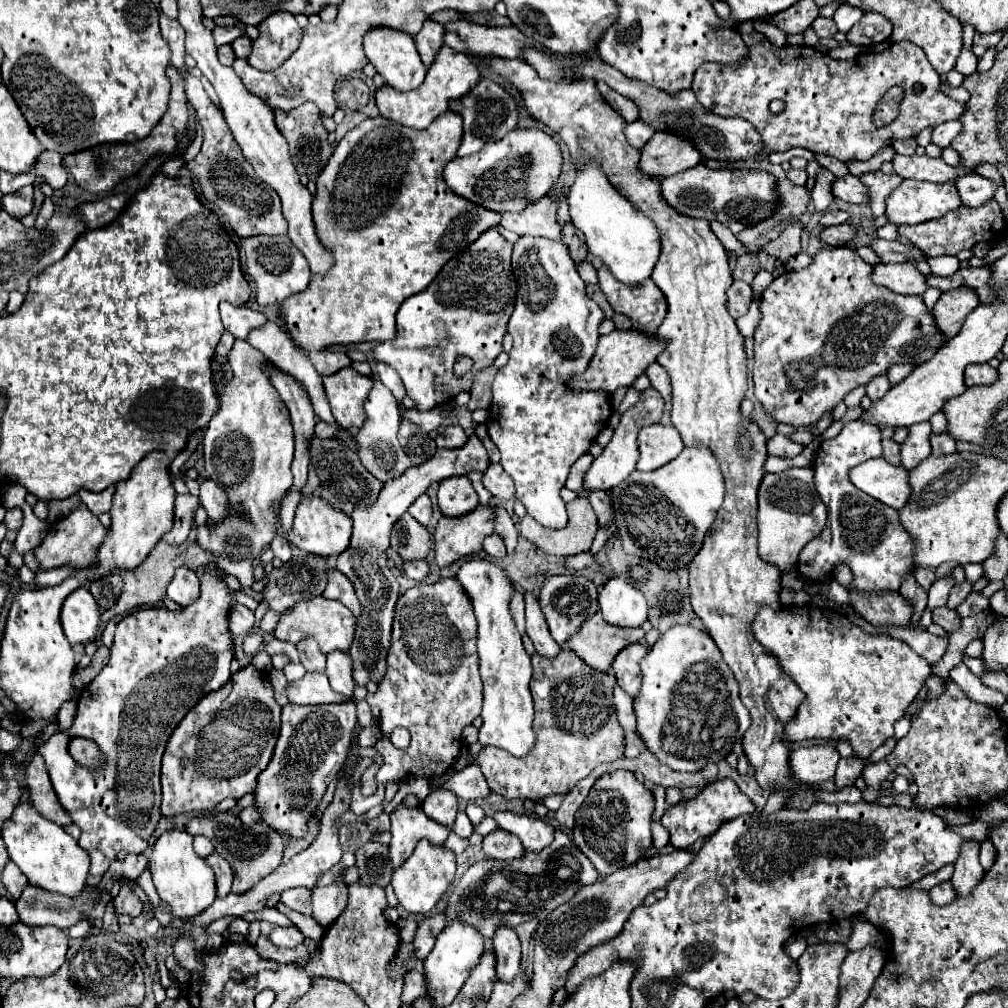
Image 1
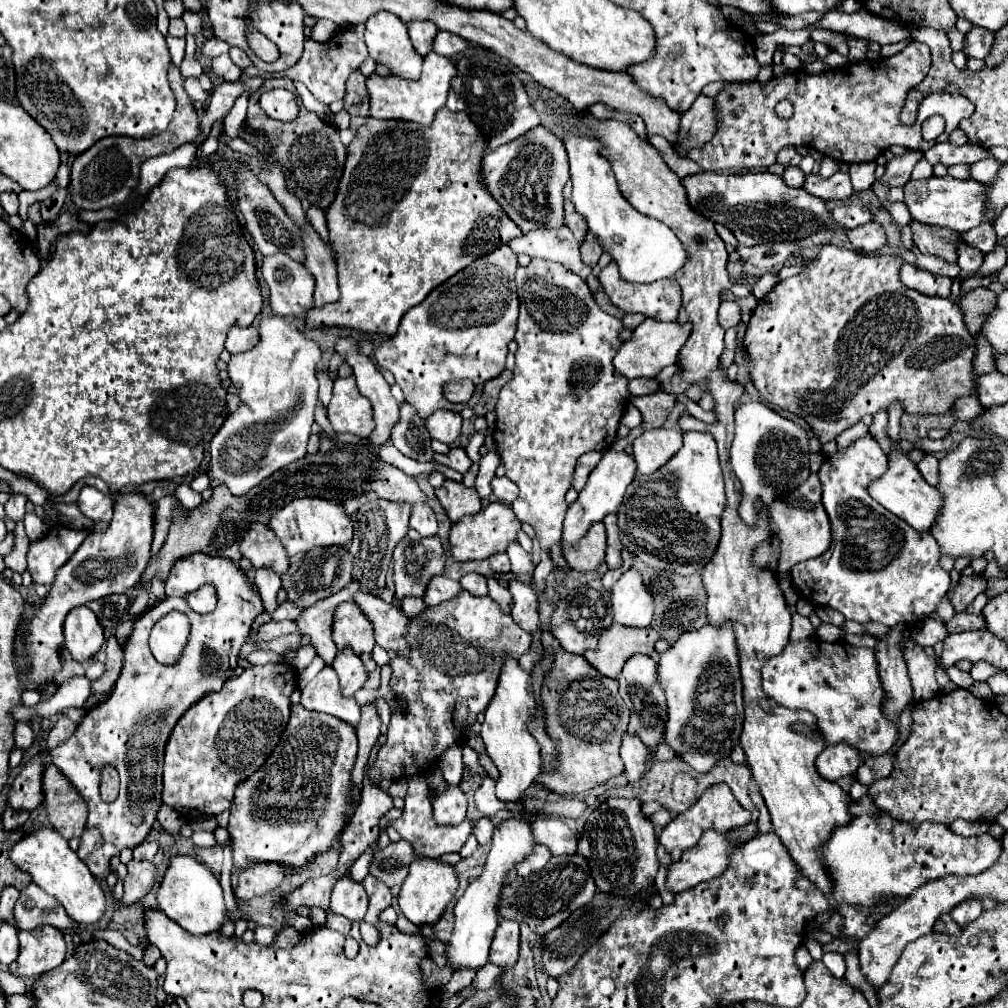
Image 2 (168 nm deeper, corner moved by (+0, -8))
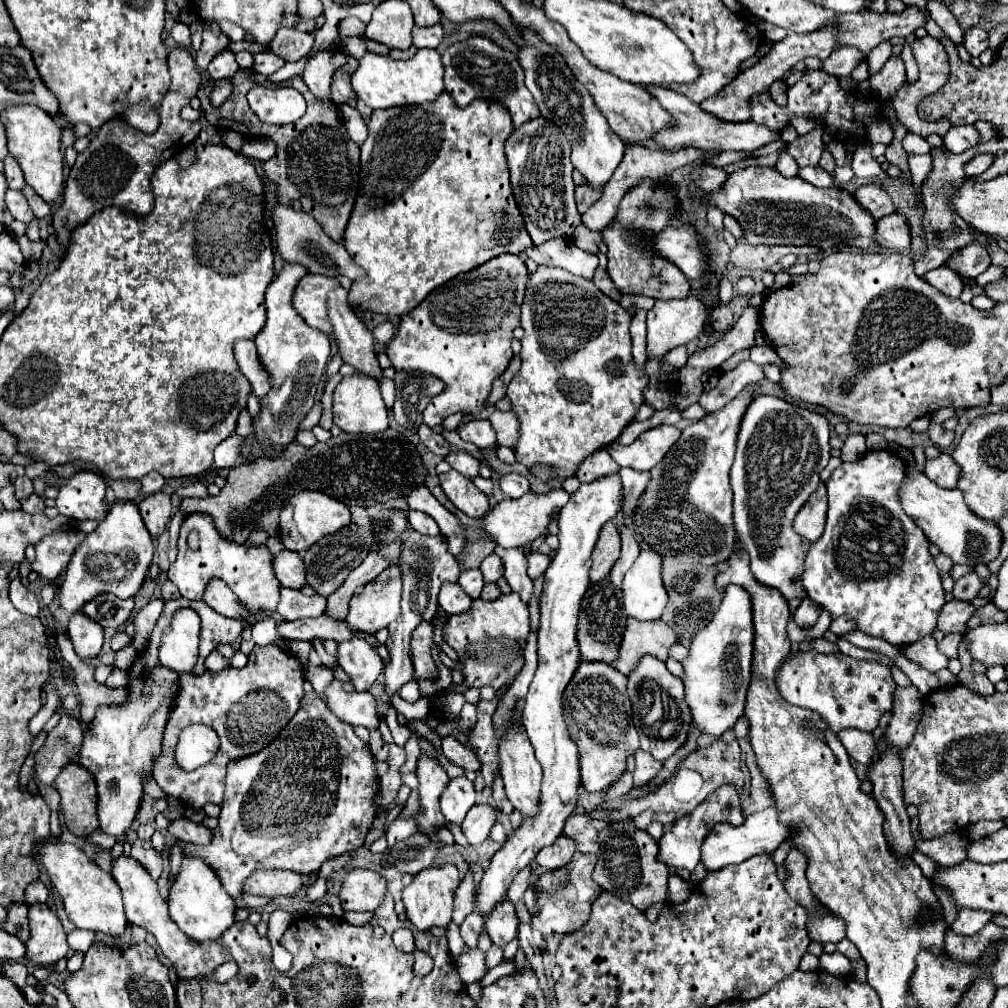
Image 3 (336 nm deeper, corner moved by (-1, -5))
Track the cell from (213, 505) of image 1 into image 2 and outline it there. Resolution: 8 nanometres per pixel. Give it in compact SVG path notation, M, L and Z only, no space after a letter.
M254 523L250 529L252 531L244 535L242 545L240 545L242 555L252 561L254 569L270 569L282 577L290 565L282 543L270 531L268 525Z

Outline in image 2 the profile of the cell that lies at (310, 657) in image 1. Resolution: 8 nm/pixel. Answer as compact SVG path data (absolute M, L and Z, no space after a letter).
M352 581L338 593L334 593L328 599L318 601L316 605L304 609L304 613L296 619L300 633L308 635L312 645L318 649L318 655L324 659L326 665L330 665L336 657L336 643L332 641L332 615L336 611L336 605L342 601L352 599L360 591L360 583Z

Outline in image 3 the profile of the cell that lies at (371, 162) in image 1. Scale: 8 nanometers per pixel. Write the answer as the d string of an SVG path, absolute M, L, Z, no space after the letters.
M441 94L441 98L437 98L437 102L431 102L429 106L395 106L389 110L373 110L373 116L369 120L369 136L367 140L361 144L361 172L359 172L359 186L361 192L355 200L351 218L347 222L345 234L341 244L345 246L345 250L349 252L349 256L353 258L353 262L357 266L361 266L365 270L365 276L353 280L351 290L349 290L349 304L355 308L363 308L375 314L383 314L383 316L405 316L407 312L411 312L413 308L417 308L425 296L435 290L437 286L445 284L447 280L455 278L457 274L469 272L471 268L477 268L479 264L485 264L487 260L499 256L499 254L521 254L525 248L529 248L533 242L523 226L523 218L517 210L517 204L513 200L511 194L511 186L509 186L509 170L507 170L507 162L505 162L505 154L503 154L503 144L509 138L509 134L513 132L513 126L509 122L509 114L505 114L505 110L501 110L501 106L493 106L489 102L471 102L467 108L459 108L453 98L449 98L449 94Z

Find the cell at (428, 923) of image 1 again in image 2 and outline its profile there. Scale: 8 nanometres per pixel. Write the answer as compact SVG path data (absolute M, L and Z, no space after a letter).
M448 907L448 909L442 913L442 919L434 925L434 931L436 931L438 941L446 941L446 939L452 935L452 921L454 921L454 913L452 913L452 909Z

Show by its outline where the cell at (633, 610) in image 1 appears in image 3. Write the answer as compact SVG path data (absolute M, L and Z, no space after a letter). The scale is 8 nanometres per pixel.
M643 548L623 578L623 604L629 618L657 620L667 604L661 582L661 556Z

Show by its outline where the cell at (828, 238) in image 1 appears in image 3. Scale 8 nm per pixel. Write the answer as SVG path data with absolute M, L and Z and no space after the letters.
M889 214L875 222L875 244L887 250L903 252L911 244L907 222L901 214Z

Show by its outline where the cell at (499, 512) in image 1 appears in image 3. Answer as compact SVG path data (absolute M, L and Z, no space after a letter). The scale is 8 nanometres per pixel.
M529 552L527 554L527 574L535 580L539 574L543 574L547 570L549 562L551 562L551 558L541 552Z

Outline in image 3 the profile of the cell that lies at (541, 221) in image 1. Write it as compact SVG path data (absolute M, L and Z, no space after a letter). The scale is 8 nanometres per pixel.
M551 238L539 246L531 246L525 250L527 258L543 266L557 266L571 274L579 274L583 278L593 278L597 268L597 256L579 250L569 238Z

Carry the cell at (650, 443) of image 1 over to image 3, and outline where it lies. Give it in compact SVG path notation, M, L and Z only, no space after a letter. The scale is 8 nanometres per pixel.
M657 426L639 434L637 440L629 446L613 444L609 448L609 454L619 466L629 466L633 470L645 472L665 458L665 454L679 440L679 436L681 430L675 426Z

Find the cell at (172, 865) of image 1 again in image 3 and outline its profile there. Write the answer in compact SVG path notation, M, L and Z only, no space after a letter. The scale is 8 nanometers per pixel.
M183 858L181 870L169 888L169 914L177 926L193 940L213 940L219 938L229 926L233 926L235 902L225 892L215 870L209 868L201 858Z

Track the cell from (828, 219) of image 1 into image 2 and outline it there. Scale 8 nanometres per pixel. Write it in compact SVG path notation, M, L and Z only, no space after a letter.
M850 201L850 203L838 205L838 207L834 207L832 213L834 213L834 219L840 221L848 229L854 229L858 225L872 221L872 211L866 205L862 205L860 201Z

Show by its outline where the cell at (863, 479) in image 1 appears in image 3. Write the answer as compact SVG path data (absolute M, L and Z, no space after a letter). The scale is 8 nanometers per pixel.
M897 446L897 452L901 456L907 454L907 458L903 458L905 462L905 480L901 482L899 488L899 502L903 506L903 510L913 518L913 522L925 532L925 536L941 548L943 554L947 554L955 564L969 564L969 566L977 566L977 564L989 564L991 560L995 560L999 556L999 548L1001 548L1001 532L993 522L985 522L981 518L977 518L963 500L961 490L953 488L939 488L933 480L929 480L915 464L913 454L903 448Z

